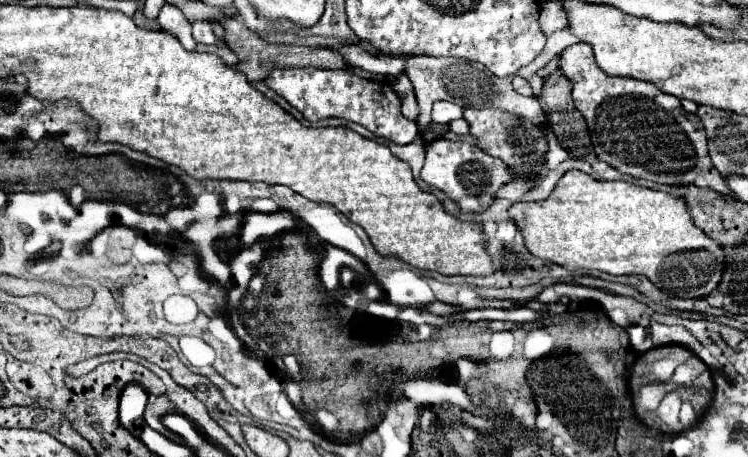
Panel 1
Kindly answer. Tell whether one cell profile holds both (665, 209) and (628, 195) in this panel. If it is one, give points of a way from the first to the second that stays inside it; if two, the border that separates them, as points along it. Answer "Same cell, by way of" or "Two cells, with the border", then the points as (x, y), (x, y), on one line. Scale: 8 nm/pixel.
Same cell, by way of (645, 205)

